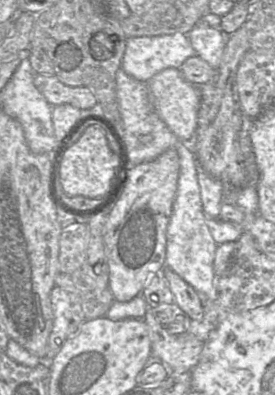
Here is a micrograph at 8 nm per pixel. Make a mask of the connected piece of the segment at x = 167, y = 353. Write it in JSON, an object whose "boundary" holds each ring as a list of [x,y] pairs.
{"boundary":[[[148,307],[143,318],[151,340],[151,351],[154,359],[165,364],[171,372],[183,373],[192,371],[198,364],[204,341],[189,333],[171,334],[160,323],[154,310]]]}

